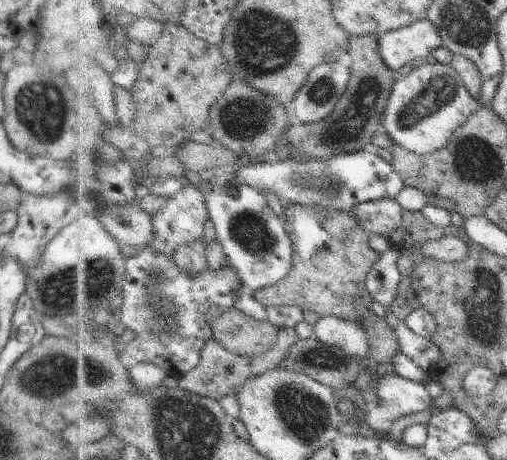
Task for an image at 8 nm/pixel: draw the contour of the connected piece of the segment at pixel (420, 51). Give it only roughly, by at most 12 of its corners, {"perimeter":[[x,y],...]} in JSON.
{"perimeter":[[429,18],[381,37],[395,71],[443,47]]}

